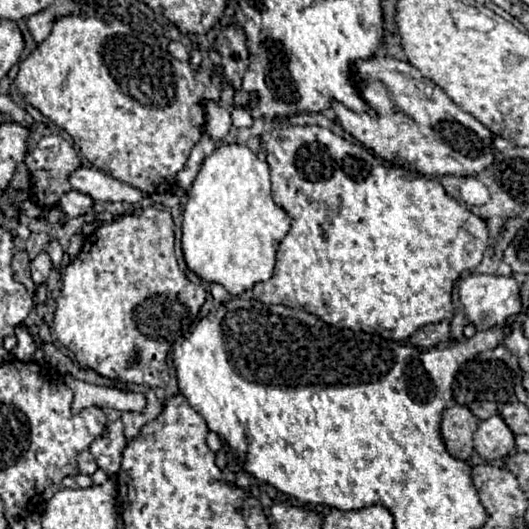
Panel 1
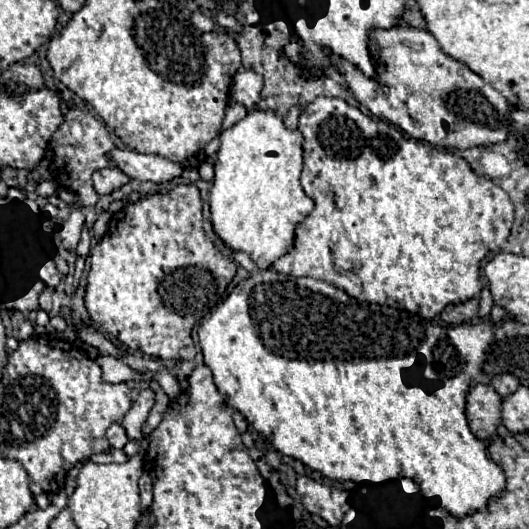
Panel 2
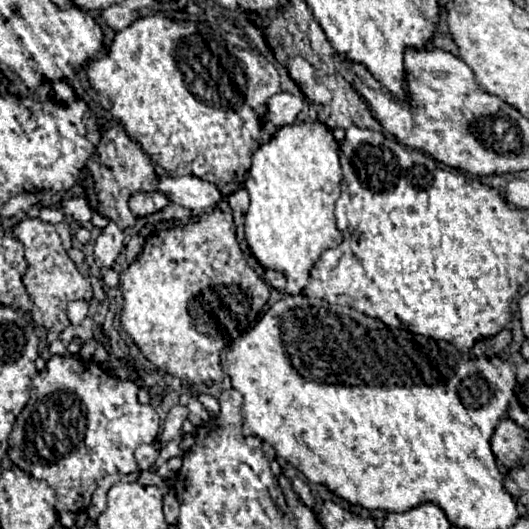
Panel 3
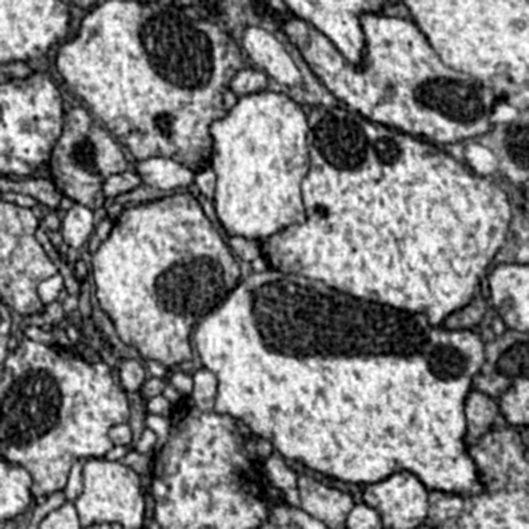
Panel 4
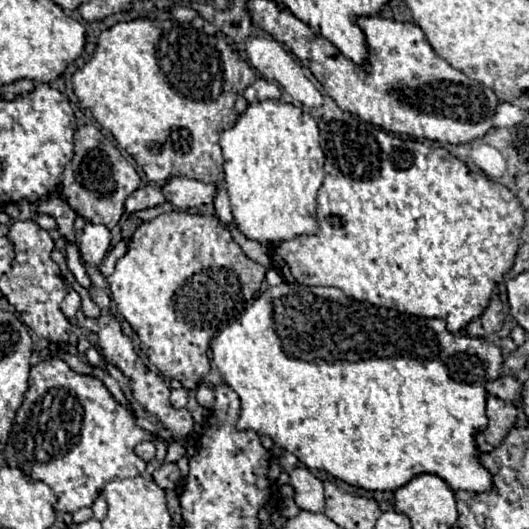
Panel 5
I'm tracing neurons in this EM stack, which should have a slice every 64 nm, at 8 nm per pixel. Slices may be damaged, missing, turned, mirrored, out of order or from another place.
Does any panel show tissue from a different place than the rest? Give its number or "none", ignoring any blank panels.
none

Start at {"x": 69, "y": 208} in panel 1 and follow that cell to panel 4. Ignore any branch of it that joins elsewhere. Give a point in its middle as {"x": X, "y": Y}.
{"x": 120, "y": 183}

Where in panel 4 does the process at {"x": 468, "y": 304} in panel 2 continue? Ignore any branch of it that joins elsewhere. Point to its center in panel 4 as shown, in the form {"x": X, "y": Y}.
{"x": 467, "y": 319}

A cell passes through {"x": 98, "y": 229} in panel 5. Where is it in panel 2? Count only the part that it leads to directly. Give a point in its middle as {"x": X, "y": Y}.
{"x": 71, "y": 232}

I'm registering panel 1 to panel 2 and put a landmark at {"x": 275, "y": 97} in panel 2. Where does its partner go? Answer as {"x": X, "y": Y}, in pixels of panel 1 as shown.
{"x": 248, "y": 122}

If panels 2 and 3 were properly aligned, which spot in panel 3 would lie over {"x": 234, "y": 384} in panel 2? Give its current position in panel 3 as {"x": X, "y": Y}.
{"x": 262, "y": 408}

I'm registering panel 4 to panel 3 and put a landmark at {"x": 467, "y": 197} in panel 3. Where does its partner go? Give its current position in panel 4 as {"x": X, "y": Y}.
{"x": 433, "y": 167}

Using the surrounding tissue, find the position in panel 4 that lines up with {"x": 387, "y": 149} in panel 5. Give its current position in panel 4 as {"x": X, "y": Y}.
{"x": 374, "y": 142}

